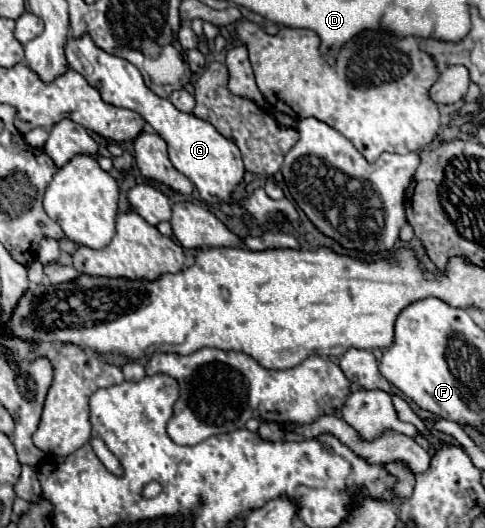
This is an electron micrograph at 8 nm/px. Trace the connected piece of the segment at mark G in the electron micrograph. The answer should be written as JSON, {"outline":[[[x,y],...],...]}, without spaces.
{"outline":[[[83,35],[79,39],[69,39],[65,53],[67,53],[69,67],[81,73],[101,93],[103,101],[115,107],[137,111],[165,139],[173,167],[193,181],[203,201],[207,201],[209,205],[231,203],[233,191],[245,177],[241,151],[231,139],[217,133],[217,129],[211,123],[195,117],[193,113],[183,113],[175,109],[169,99],[157,97],[143,83],[143,77],[133,63],[127,63],[125,59],[99,51],[99,47],[95,47],[89,35]]]}

